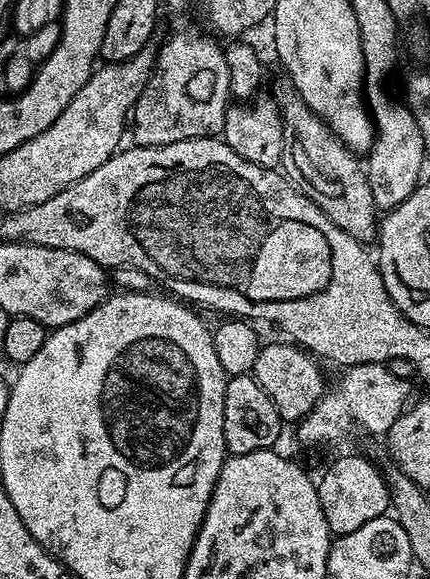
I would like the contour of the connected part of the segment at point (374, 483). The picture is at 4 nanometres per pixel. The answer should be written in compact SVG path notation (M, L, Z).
M365 453L346 454L338 458L316 482L320 496L320 508L324 508L324 520L328 520L331 535L351 534L368 520L383 517L391 509L390 489L386 486L379 463Z

